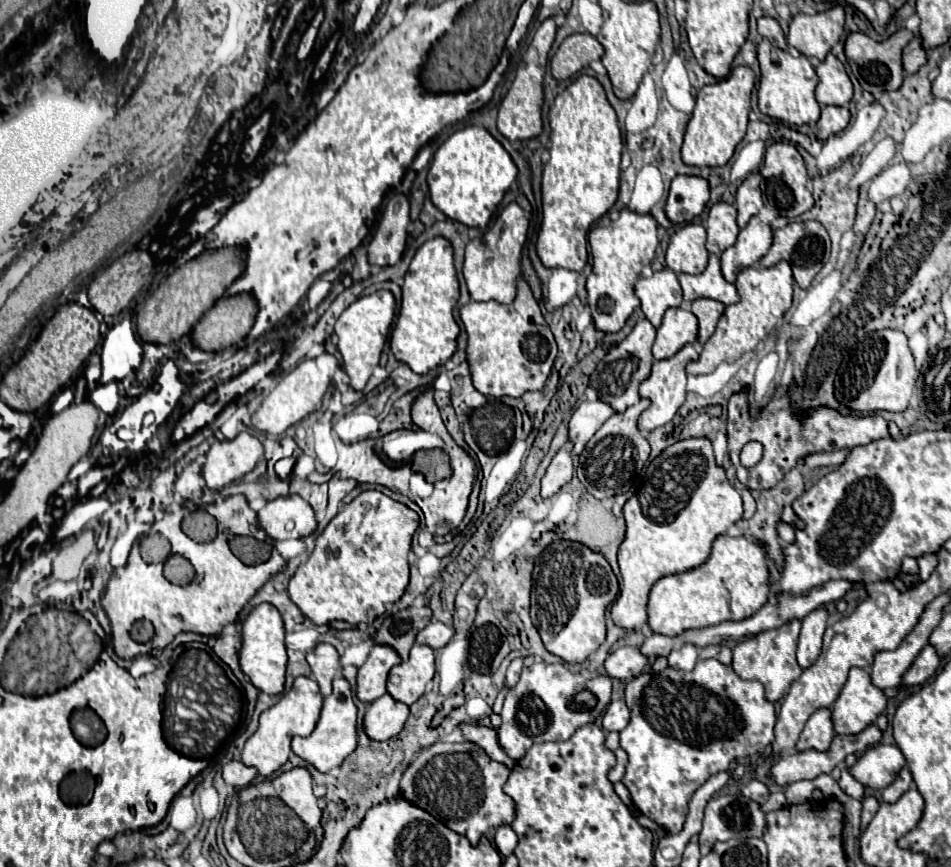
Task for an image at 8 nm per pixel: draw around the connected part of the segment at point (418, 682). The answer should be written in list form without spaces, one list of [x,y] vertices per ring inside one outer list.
[[[416,643],[410,651],[410,659],[396,665],[388,677],[388,693],[406,705],[418,701],[426,685],[434,677],[434,651],[428,645]]]

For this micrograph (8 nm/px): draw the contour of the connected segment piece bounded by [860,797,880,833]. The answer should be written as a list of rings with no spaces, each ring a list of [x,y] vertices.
[[[866,797],[864,799],[864,809],[862,809],[862,825],[860,825],[860,831],[864,833],[864,829],[868,827],[868,821],[872,821],[872,817],[876,815],[878,811],[878,801],[874,797]]]

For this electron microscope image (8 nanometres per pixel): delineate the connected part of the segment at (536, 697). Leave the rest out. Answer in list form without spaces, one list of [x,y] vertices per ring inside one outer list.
[[[536,661],[532,667],[524,667],[522,677],[514,689],[508,691],[502,707],[502,725],[498,733],[500,747],[512,757],[520,759],[534,743],[546,741],[566,741],[576,733],[576,729],[594,723],[598,715],[610,703],[612,681],[610,677],[586,679],[580,673],[570,673],[564,665],[548,665]]]

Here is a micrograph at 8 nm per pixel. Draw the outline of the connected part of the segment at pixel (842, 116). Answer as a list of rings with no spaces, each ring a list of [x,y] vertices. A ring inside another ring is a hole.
[[[822,107],[822,115],[816,125],[816,137],[824,141],[830,135],[846,129],[848,121],[850,121],[850,111],[846,107]]]

